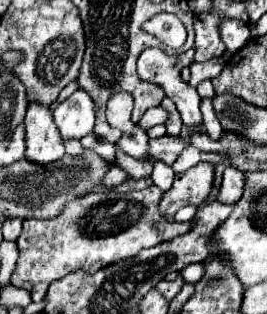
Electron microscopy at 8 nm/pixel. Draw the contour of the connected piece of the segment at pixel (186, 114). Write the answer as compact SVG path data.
M147 48L139 60L137 60L137 74L141 80L145 82L155 82L157 86L161 86L165 90L165 96L173 100L173 104L177 106L179 114L181 114L181 120L183 120L183 126L187 128L199 128L203 118L201 118L201 110L199 110L199 104L201 104L201 98L197 94L195 88L191 88L187 82L181 80L181 70L185 66L189 66L193 62L193 56L195 56L195 50L187 50L179 56L169 56L167 52L163 52L161 48Z

